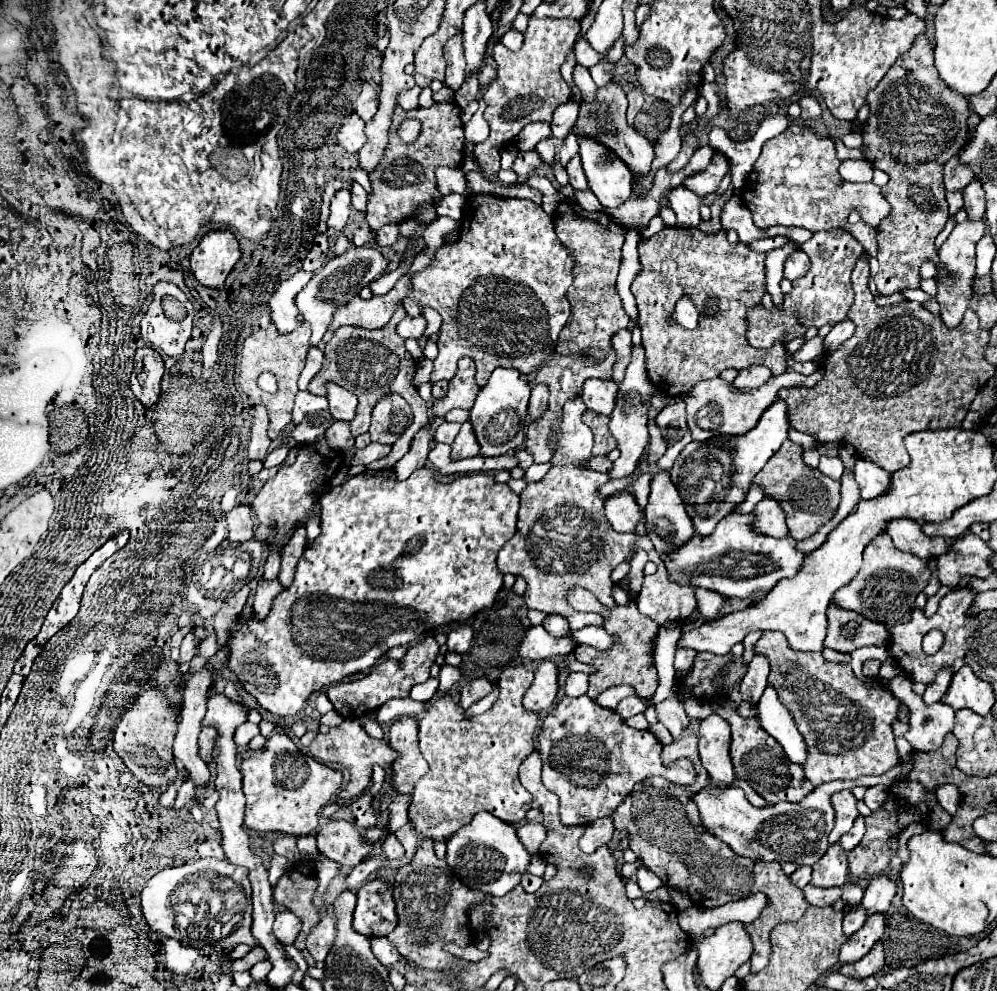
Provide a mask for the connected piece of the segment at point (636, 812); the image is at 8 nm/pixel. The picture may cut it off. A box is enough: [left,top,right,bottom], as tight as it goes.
[611,731,809,971]

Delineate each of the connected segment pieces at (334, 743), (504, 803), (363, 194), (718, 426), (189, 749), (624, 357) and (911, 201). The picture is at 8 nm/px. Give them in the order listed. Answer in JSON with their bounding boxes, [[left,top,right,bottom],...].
[[309,719,397,801],[345,665,539,889],[351,183,367,213],[685,369,825,441],[173,669,211,787],[613,329,633,381],[863,35,969,295]]

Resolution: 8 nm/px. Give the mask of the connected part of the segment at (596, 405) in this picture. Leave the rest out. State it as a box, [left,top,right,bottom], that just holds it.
[581,379,619,415]

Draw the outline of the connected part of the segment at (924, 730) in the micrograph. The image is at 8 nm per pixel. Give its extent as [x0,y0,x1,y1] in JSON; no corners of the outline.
[889,675,955,751]

